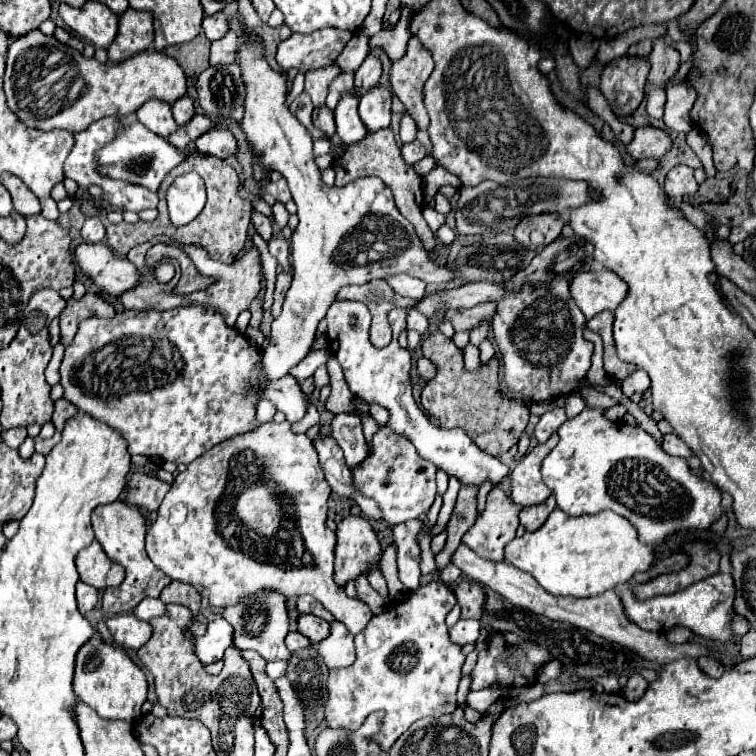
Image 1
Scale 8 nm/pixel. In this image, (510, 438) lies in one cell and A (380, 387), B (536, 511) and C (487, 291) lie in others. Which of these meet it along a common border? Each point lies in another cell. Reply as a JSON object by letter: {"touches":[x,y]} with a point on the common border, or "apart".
{"A":{"touches":[470,439]},"B":"apart","C":{"touches":[503,387]}}

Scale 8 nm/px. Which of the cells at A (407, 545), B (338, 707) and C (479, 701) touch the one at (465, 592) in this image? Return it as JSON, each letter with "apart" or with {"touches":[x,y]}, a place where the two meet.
{"A":"apart","B":{"touches":[455,596]},"C":"apart"}

